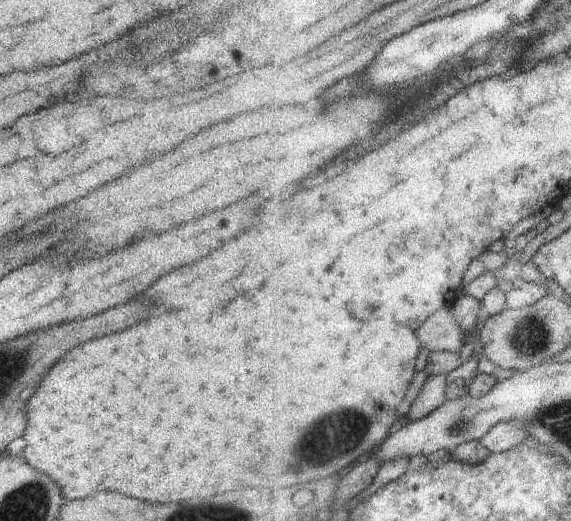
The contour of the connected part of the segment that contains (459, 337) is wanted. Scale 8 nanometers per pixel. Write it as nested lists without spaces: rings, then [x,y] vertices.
[[[452,306],[441,309],[420,329],[420,341],[431,352],[459,352],[467,340],[468,334],[453,316]]]

